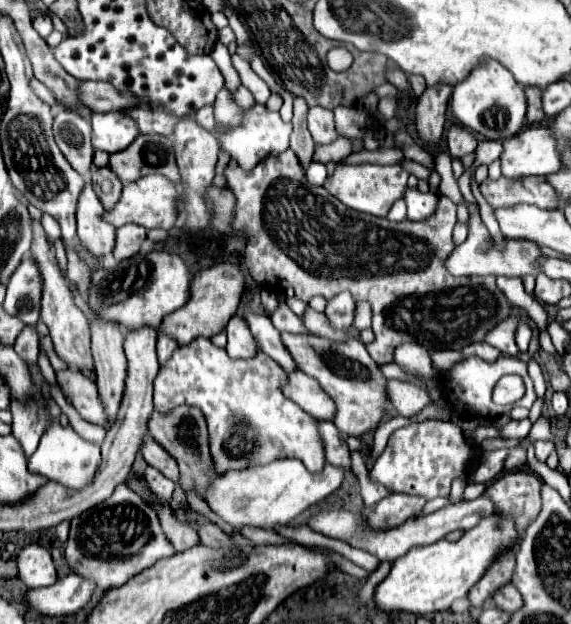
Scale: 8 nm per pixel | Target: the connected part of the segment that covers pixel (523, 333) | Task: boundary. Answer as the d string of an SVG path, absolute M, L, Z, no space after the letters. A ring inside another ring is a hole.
M513 308L513 316L517 318L519 326L517 326L517 334L515 334L515 340L517 340L517 346L521 352L527 352L529 350L529 342L531 342L531 328L529 324L521 318L521 312L517 308Z

